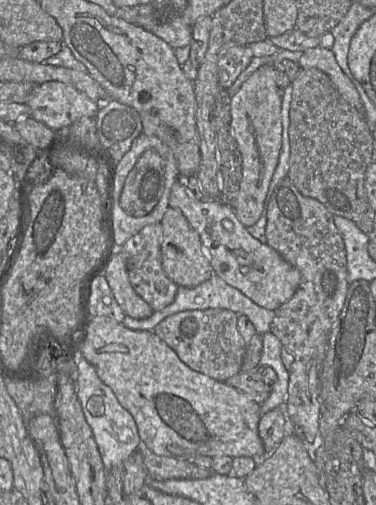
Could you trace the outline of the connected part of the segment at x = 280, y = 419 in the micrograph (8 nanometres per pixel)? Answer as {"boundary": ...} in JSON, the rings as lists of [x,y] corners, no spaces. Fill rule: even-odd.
{"boundary":[[[285,402],[261,416],[258,433],[267,453],[271,453],[287,433],[295,433],[295,428],[285,412]]]}

